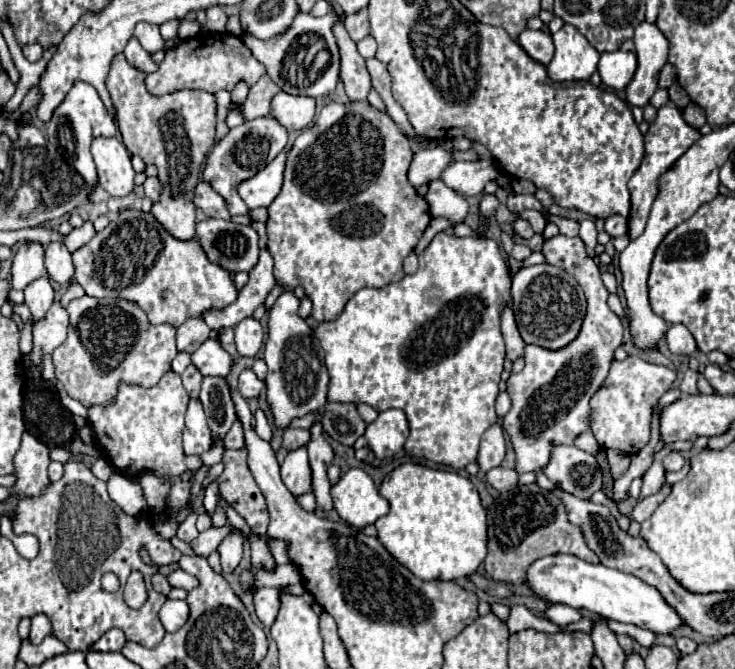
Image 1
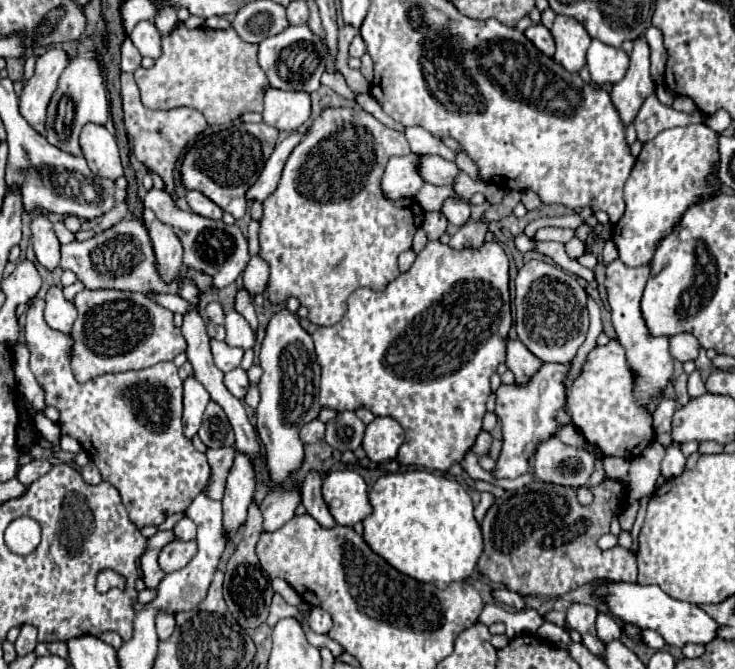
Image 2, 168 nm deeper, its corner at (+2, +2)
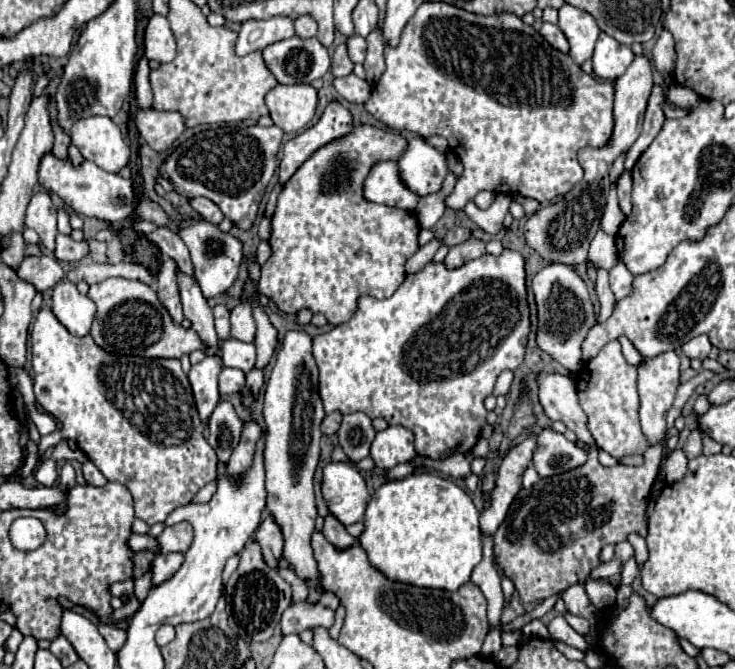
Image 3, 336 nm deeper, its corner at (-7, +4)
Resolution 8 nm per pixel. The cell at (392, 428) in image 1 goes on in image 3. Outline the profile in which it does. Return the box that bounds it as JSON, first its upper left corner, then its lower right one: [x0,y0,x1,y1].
[371,427,417,469]

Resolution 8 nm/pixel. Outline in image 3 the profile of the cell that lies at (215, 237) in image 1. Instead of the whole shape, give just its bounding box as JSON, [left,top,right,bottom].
[179,219,243,299]

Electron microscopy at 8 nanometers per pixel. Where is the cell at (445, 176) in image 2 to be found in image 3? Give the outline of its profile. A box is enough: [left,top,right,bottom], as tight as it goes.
[397,137,449,197]

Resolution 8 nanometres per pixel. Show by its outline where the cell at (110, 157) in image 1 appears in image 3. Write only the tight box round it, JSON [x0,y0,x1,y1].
[71,115,129,173]

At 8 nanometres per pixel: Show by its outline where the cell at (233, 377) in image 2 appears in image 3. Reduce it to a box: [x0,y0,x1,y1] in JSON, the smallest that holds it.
[219,367,245,395]

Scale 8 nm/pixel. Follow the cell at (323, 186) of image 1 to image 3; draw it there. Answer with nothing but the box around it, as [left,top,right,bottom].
[257,123,419,325]

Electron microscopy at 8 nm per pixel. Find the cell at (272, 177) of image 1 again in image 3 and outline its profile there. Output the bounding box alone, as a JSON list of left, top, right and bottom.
[279,103,353,183]

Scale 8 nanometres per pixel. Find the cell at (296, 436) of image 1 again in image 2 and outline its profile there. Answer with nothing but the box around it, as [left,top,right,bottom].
[300,419,324,445]

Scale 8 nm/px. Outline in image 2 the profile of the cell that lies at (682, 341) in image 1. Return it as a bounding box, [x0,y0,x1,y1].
[670,333,698,361]

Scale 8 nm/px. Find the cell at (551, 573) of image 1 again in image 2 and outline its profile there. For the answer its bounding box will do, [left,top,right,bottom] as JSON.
[594,581,716,647]

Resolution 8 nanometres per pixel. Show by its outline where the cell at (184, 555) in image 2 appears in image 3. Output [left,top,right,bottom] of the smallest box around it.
[151,553,183,587]

